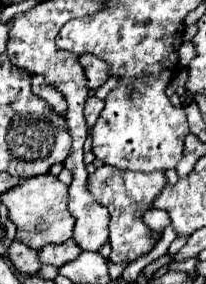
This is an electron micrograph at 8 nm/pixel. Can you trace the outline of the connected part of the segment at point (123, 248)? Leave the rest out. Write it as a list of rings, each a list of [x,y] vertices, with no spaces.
[[[102,165],[96,169],[94,175],[88,177],[90,193],[94,193],[94,199],[108,207],[110,211],[110,261],[122,263],[122,261],[134,261],[140,255],[146,255],[156,241],[160,239],[158,233],[152,233],[142,223],[142,213],[152,207],[154,197],[160,193],[160,189],[166,185],[166,177],[162,171],[142,173],[142,171],[120,171],[110,165]]]

